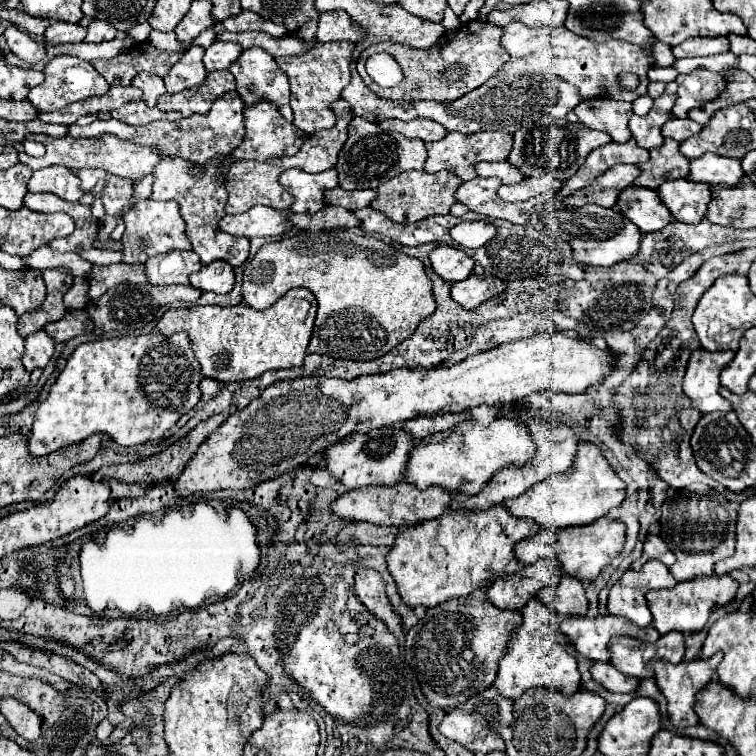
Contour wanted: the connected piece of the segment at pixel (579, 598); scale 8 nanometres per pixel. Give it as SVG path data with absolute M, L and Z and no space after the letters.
M564 575L560 585L556 587L550 607L562 615L586 615L588 599L584 595L584 585L576 581L576 577Z

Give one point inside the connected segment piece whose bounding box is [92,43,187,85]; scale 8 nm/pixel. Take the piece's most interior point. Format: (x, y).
(119, 70)

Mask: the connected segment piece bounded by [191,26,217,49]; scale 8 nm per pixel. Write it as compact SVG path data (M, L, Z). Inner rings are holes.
M212 26L202 32L198 37L196 37L191 45L198 45L203 47L204 49L207 49L214 43L214 41L216 40L216 36L217 32L215 30L215 26Z

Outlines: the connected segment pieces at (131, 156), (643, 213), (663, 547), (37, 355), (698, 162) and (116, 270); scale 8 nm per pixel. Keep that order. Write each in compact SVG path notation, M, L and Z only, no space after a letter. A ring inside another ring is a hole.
M42 135L42 141L44 147L46 147L46 155L44 157L20 157L20 161L28 167L32 167L34 171L36 169L42 169L42 167L50 167L50 165L64 165L72 171L78 171L82 167L92 167L92 169L104 169L112 175L118 175L118 177L124 177L124 179L130 179L130 181L140 181L144 175L148 175L156 161L162 159L162 155L158 155L154 149L148 149L148 147L140 147L140 145L132 145L128 141L120 141L118 137L112 137L112 135L100 135L100 141L96 139L74 139L74 137L64 137L64 139L52 139L52 137L46 137Z
M626 187L618 193L616 201L618 211L628 217L642 233L654 233L664 225L672 223L674 217L668 213L664 205L660 205L660 197L654 189L648 187Z
M652 533L646 537L646 541L644 541L644 551L642 551L640 559L636 559L636 561L632 563L632 569L638 571L638 569L640 569L646 561L650 561L650 559L658 559L658 561L662 561L664 565L670 565L670 563L674 561L674 557L672 557L668 545L666 545L658 535L652 535Z
M44 329L36 331L36 333L26 337L26 349L24 349L22 365L26 367L26 371L44 369L52 357L52 353L54 353L52 337L48 337L48 333L44 333Z
M704 153L698 159L690 161L688 181L706 183L706 185L736 185L744 171L740 169L738 159L718 157L716 153Z
M116 263L116 265L104 265L104 267L94 265L92 271L88 273L88 283L90 283L88 297L98 299L110 287L120 285L120 283L140 283L142 285L146 281L148 279L146 279L142 263L134 263L134 265Z

